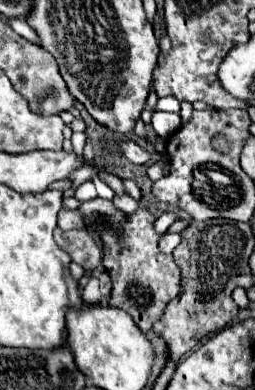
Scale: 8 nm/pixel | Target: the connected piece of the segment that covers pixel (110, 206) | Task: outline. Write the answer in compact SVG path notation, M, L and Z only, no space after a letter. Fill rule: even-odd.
M90 199L82 201L78 211L84 217L84 225L100 233L104 267L112 277L112 297L110 305L124 309L138 329L148 333L152 325L162 317L166 305L180 293L180 269L176 267L172 255L162 255L158 251L160 235L154 231L156 217L146 209L138 207L136 213L126 215L112 201Z

